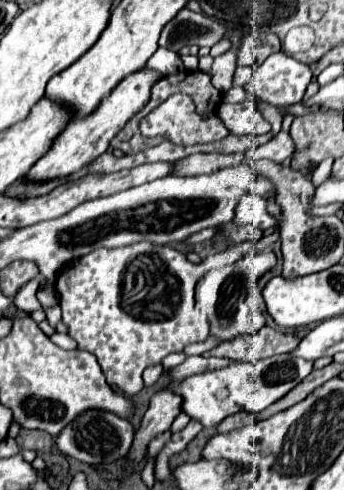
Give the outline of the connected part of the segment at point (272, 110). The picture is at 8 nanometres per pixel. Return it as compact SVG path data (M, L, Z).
M257 99L256 103L264 119L270 123L272 136L275 137L281 131L282 115L279 113L278 108L271 104Z

